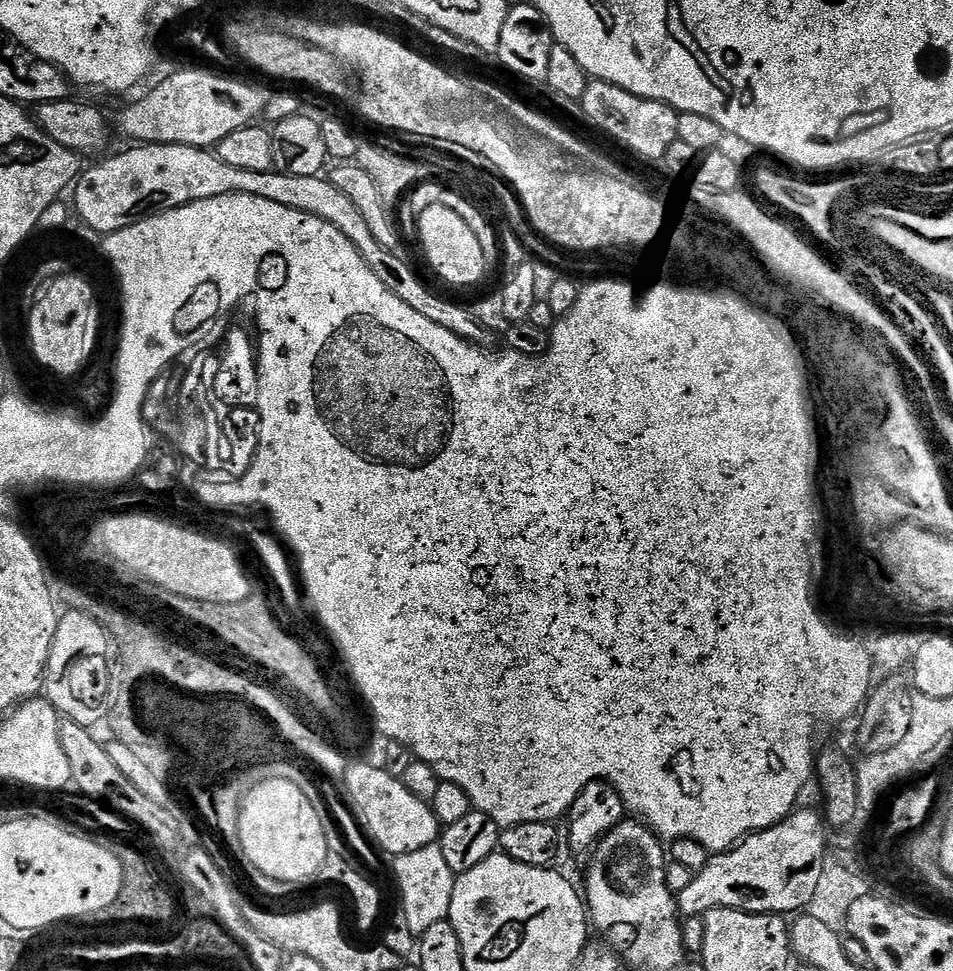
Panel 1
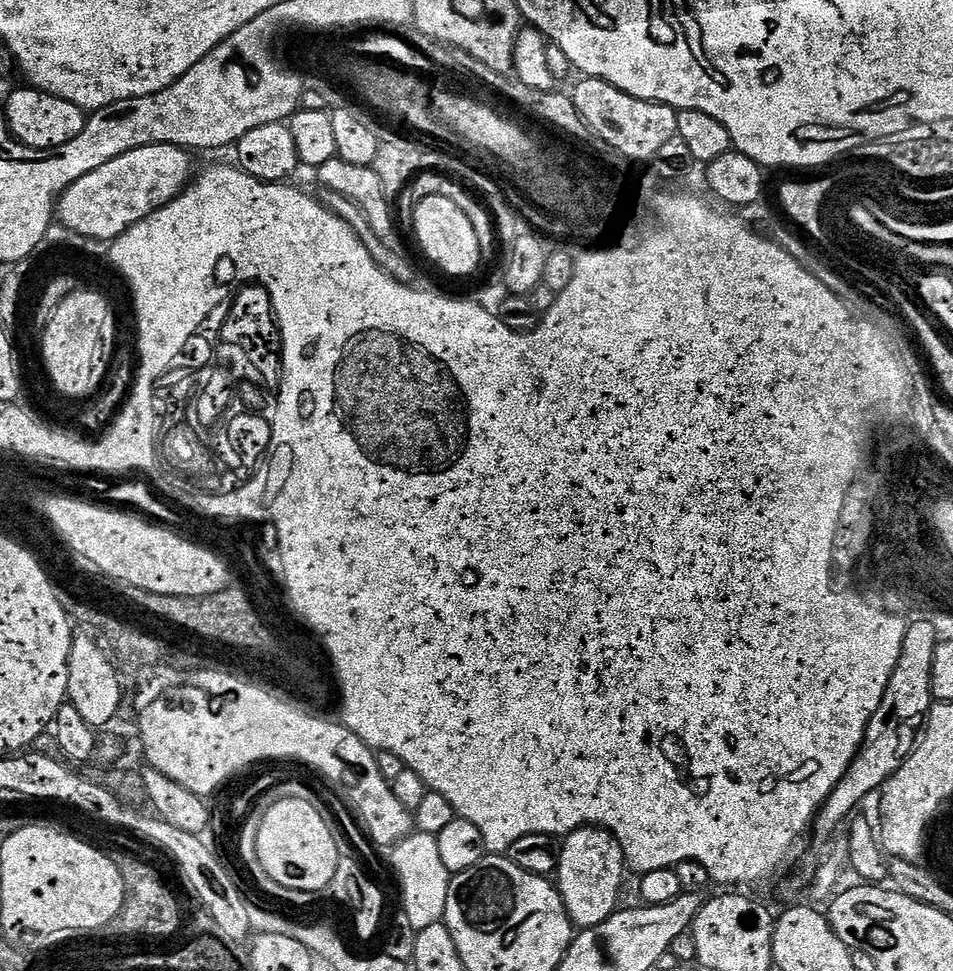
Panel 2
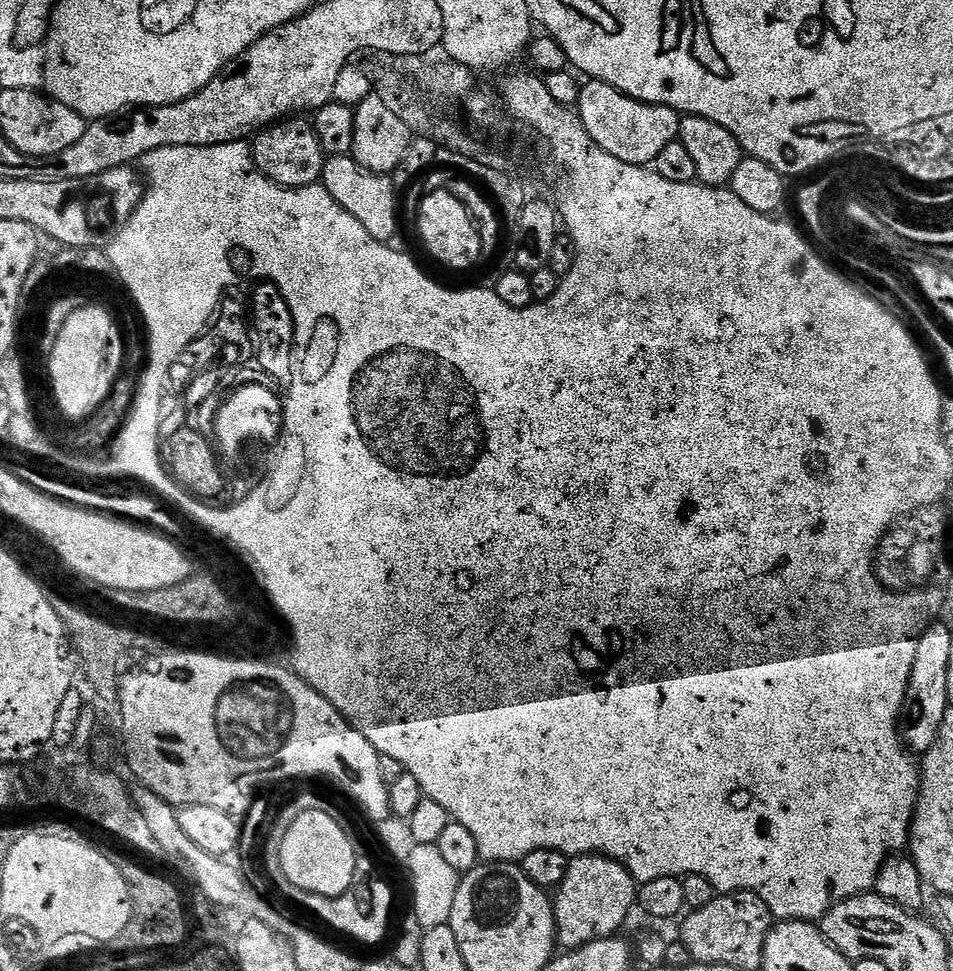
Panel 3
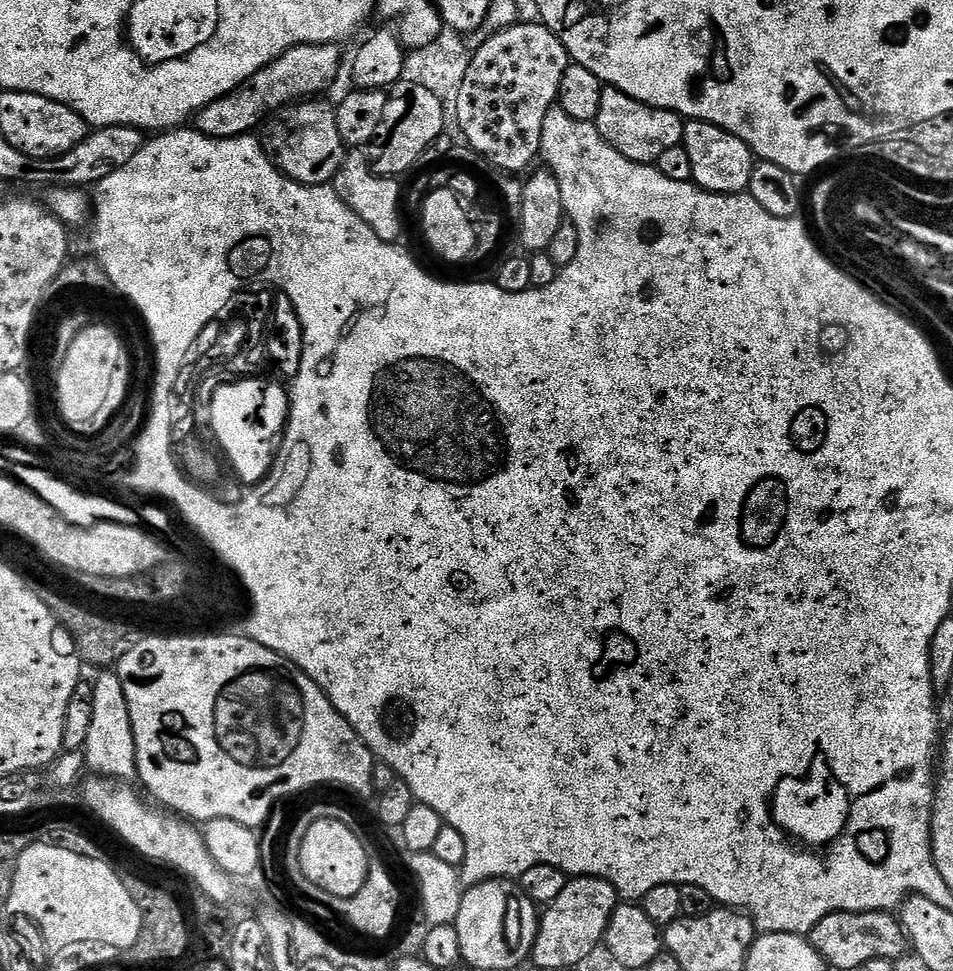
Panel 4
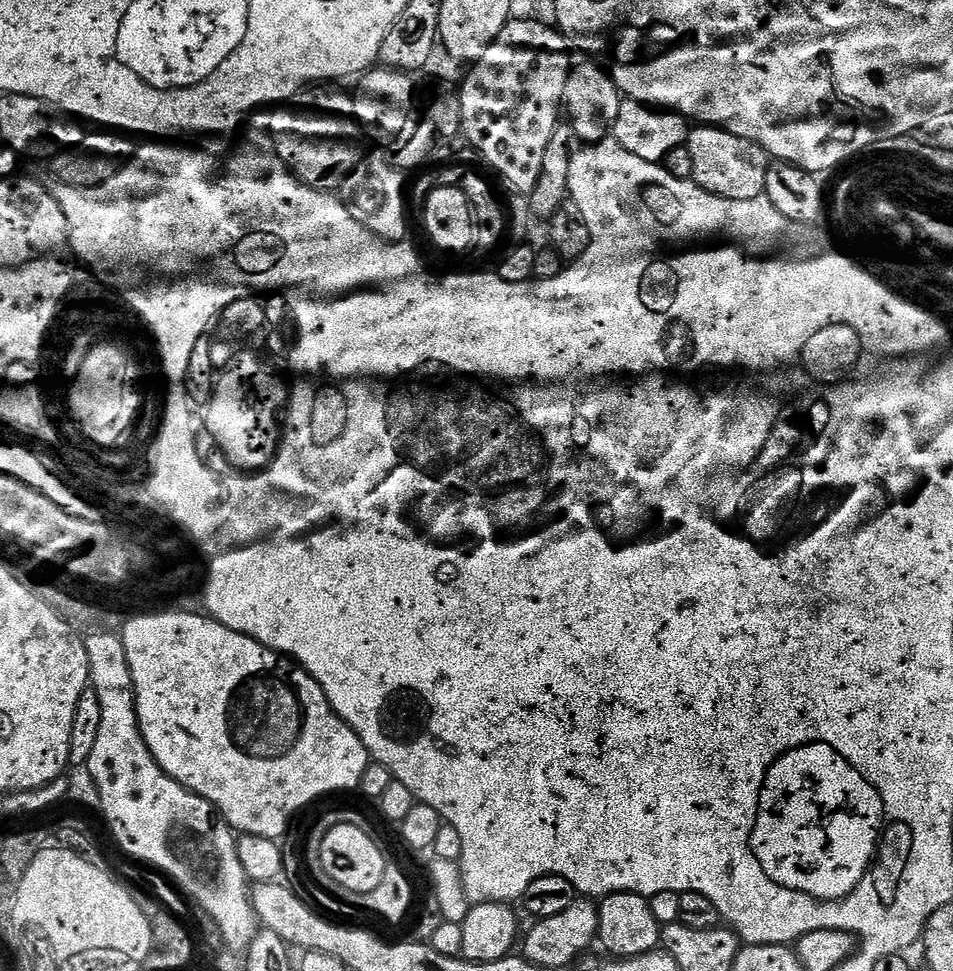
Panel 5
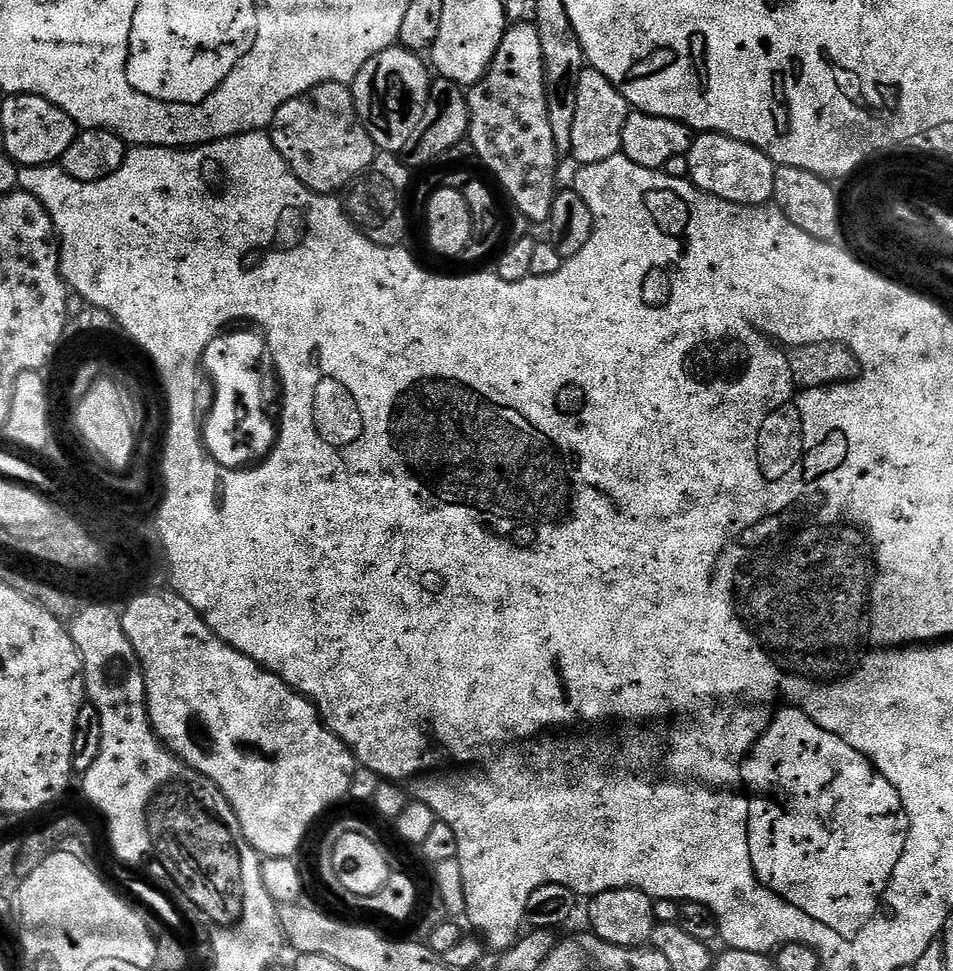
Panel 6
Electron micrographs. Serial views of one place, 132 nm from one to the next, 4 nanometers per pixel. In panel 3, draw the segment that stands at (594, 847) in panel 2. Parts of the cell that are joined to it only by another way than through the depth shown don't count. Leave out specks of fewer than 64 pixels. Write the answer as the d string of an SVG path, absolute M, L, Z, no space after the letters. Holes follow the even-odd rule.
M573 856L566 878L554 892L556 943L561 949L575 950L595 940L615 936L638 904L638 885L632 875L608 856Z

